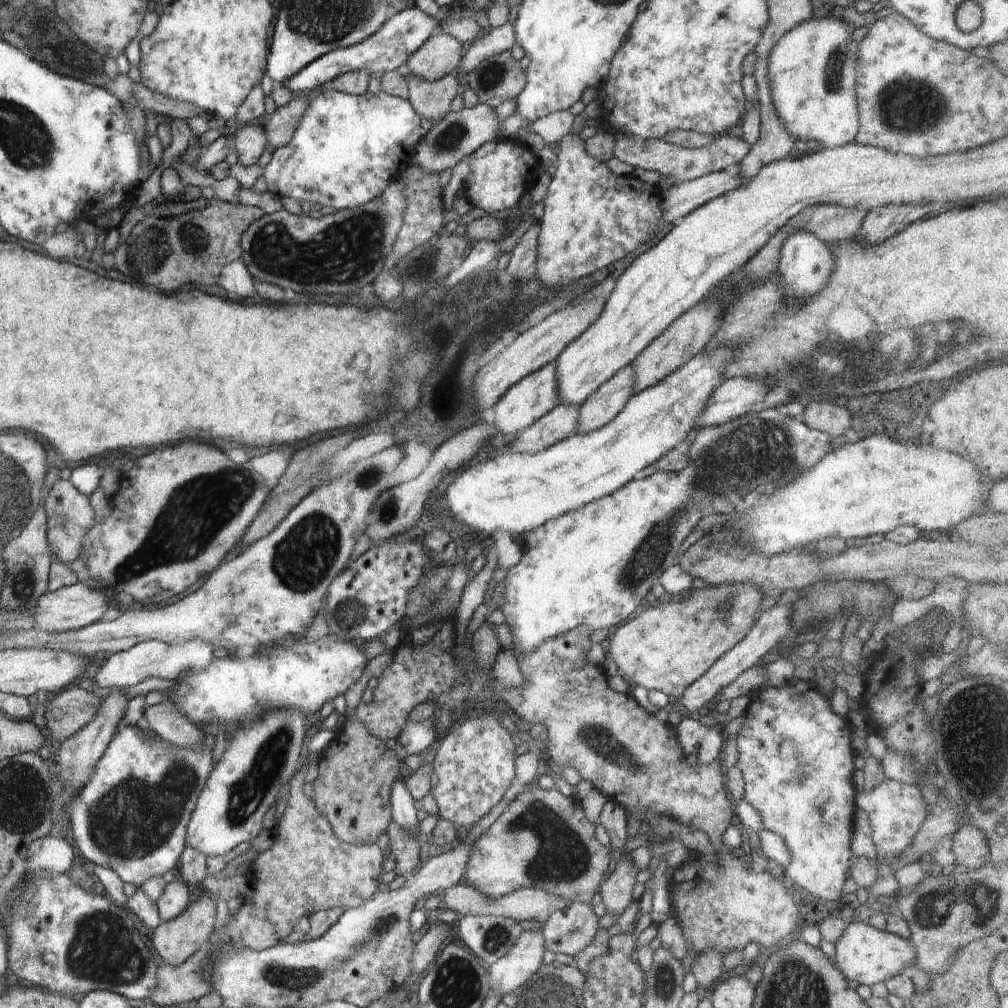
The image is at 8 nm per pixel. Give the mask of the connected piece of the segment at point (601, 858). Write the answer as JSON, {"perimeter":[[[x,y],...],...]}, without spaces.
{"perimeter":[[[535,784],[525,788],[494,820],[494,823],[474,841],[468,856],[464,881],[488,898],[500,898],[521,888],[546,890],[563,902],[589,903],[606,876],[613,851],[596,839],[596,824],[592,824],[575,798],[566,798],[558,790],[542,789]]]}

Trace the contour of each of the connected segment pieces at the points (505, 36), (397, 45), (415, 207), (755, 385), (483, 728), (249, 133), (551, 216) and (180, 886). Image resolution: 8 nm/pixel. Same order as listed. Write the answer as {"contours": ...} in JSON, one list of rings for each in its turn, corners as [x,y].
{"contours":[[[[509,21],[504,25],[492,28],[480,37],[465,47],[463,57],[456,69],[458,72],[470,73],[482,61],[506,50],[511,50],[516,43],[514,24]]],[[[418,7],[404,9],[396,13],[390,20],[386,20],[378,32],[374,32],[370,38],[349,46],[337,48],[324,54],[311,62],[306,68],[300,70],[296,76],[282,85],[295,95],[305,94],[322,88],[323,84],[338,78],[340,74],[352,71],[364,71],[370,76],[379,76],[381,73],[403,69],[406,61],[434,32],[442,26],[444,20],[436,20],[433,16],[424,13]]],[[[408,166],[404,172],[406,176],[406,188],[404,194],[408,198],[408,208],[402,218],[402,228],[394,240],[394,246],[386,258],[386,265],[390,267],[406,254],[412,252],[414,248],[430,241],[434,235],[440,233],[445,226],[443,188],[440,186],[439,174],[424,172],[420,166]]],[[[734,378],[722,382],[708,398],[704,412],[696,418],[696,429],[704,426],[718,426],[726,424],[742,414],[747,414],[754,402],[764,400],[766,388],[758,380],[750,378]]],[[[478,716],[478,718],[464,718],[462,722],[457,721],[438,739],[434,745],[438,752],[432,761],[434,772],[432,772],[430,792],[438,804],[440,818],[453,822],[458,829],[465,832],[502,800],[502,796],[506,794],[514,780],[515,756],[520,752],[516,749],[511,735],[494,716],[483,718]]],[[[250,123],[241,126],[233,136],[236,140],[234,149],[238,152],[238,162],[242,166],[257,164],[268,144],[263,128]]],[[[571,131],[560,142],[560,153],[556,157],[556,174],[550,180],[546,197],[544,198],[544,212],[539,220],[540,234],[538,240],[538,258],[536,260],[538,280],[547,287],[562,285],[562,278],[579,280],[606,268],[612,262],[624,258],[632,250],[636,250],[664,226],[662,222],[661,191],[658,186],[650,185],[638,180],[633,174],[618,176],[614,174],[606,162],[592,158],[580,134]]],[[[176,878],[166,884],[160,898],[157,900],[157,907],[161,922],[166,922],[182,914],[189,905],[191,888],[181,878]]]]}

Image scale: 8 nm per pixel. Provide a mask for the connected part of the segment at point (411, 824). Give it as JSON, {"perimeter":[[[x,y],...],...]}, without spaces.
{"perimeter":[[[402,778],[396,780],[390,792],[391,822],[396,822],[400,830],[406,830],[410,834],[419,829],[419,821],[416,817],[417,808],[414,802],[404,780]]]}

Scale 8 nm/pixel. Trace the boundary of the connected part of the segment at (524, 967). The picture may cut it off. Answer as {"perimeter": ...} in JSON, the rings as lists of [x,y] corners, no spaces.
{"perimeter":[[[526,930],[516,944],[494,964],[486,965],[490,987],[502,995],[515,993],[542,966],[546,951],[541,930]]]}

